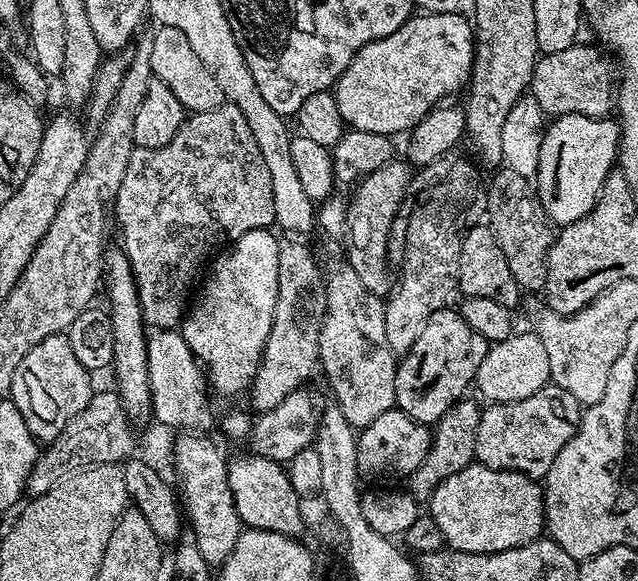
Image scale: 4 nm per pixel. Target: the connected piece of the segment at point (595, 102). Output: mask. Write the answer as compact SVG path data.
M574 45L567 49L559 49L559 53L550 55L542 54L534 65L533 80L530 81L528 90L546 116L586 115L592 119L604 119L610 114L609 109L611 111L615 103L615 89L613 81L611 85L609 67L605 64L606 56L596 46L593 46L594 48L581 46Z

